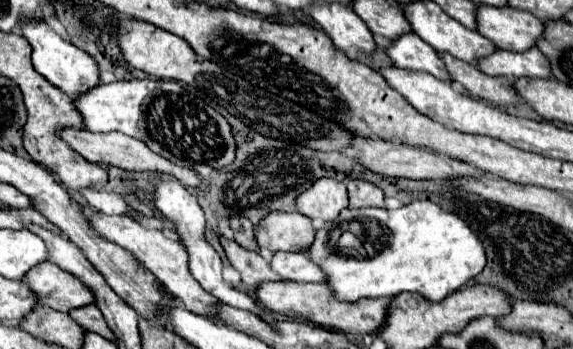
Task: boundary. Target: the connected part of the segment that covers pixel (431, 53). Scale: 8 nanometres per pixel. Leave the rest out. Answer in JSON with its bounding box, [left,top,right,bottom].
[385,33,449,79]

